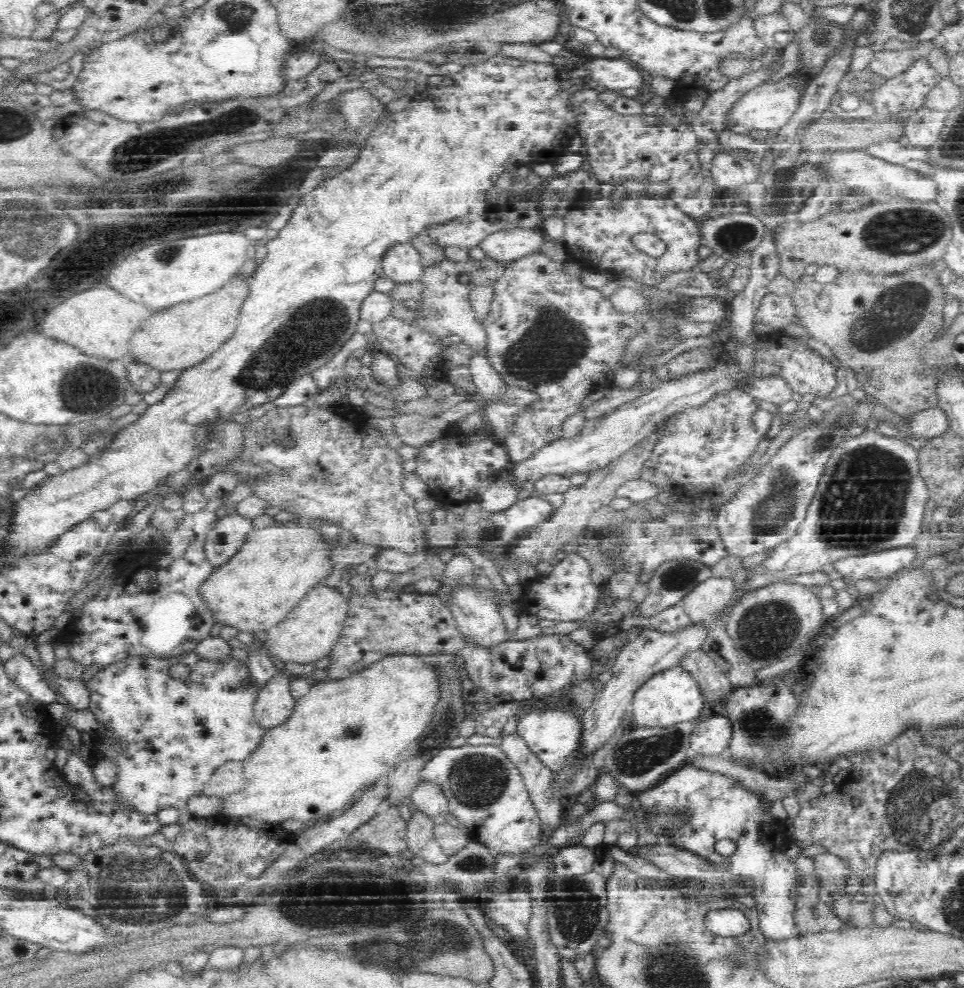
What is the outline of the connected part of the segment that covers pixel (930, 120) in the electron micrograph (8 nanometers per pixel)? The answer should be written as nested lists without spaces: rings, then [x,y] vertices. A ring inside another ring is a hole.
[[[924,105],[913,114],[904,116],[903,134],[910,145],[928,149],[939,139],[944,118],[946,114],[936,113],[936,110]]]

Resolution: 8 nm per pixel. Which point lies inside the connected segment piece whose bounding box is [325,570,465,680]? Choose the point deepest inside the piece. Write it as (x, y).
(379, 624)

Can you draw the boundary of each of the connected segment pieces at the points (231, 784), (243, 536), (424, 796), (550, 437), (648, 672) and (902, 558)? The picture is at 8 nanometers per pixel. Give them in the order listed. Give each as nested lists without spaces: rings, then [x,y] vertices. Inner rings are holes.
[[[226,761],[212,771],[206,795],[220,798],[229,796],[244,785],[242,761]]]
[[[228,514],[226,517],[218,519],[214,529],[207,535],[203,551],[205,552],[205,559],[212,568],[222,568],[224,564],[228,564],[238,552],[243,544],[246,543],[248,534],[252,532],[253,526],[251,520],[240,517],[234,514]]]
[[[418,781],[411,790],[410,800],[430,816],[442,820],[448,814],[447,798],[438,782]]]
[[[557,251],[536,252],[535,255],[526,256],[526,258],[504,265],[503,272],[503,278],[493,285],[494,298],[491,302],[490,312],[483,321],[488,331],[488,352],[485,354],[488,355],[494,370],[498,372],[506,385],[523,388],[536,396],[534,402],[525,405],[521,411],[513,414],[512,422],[507,426],[507,435],[499,438],[499,443],[506,448],[511,463],[520,464],[533,460],[541,451],[562,440],[563,428],[567,420],[571,419],[572,416],[580,415],[588,403],[599,396],[606,388],[613,386],[616,372],[622,368],[622,365],[625,365],[623,361],[628,357],[628,346],[649,325],[648,318],[644,314],[640,317],[622,314],[614,308],[610,301],[604,300],[594,291],[589,291],[587,288],[582,287],[578,279],[576,279],[575,270],[565,267],[564,260]]]
[[[694,624],[682,632],[674,633],[644,629],[626,642],[618,652],[614,663],[609,665],[610,679],[602,682],[602,688],[595,693],[592,704],[583,712],[585,749],[594,752],[602,748],[604,740],[608,740],[622,720],[628,720],[628,708],[634,693],[655,674],[678,667],[681,656],[685,652],[701,648],[705,638],[706,631]]]
[[[911,547],[882,550],[862,556],[851,556],[832,561],[826,570],[838,572],[843,581],[882,580],[893,575],[898,569],[916,561]]]

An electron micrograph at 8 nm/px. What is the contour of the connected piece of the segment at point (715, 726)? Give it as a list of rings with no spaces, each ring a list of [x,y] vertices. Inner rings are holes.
[[[710,716],[694,726],[689,738],[690,751],[698,754],[727,754],[732,736],[733,726],[728,716]]]

